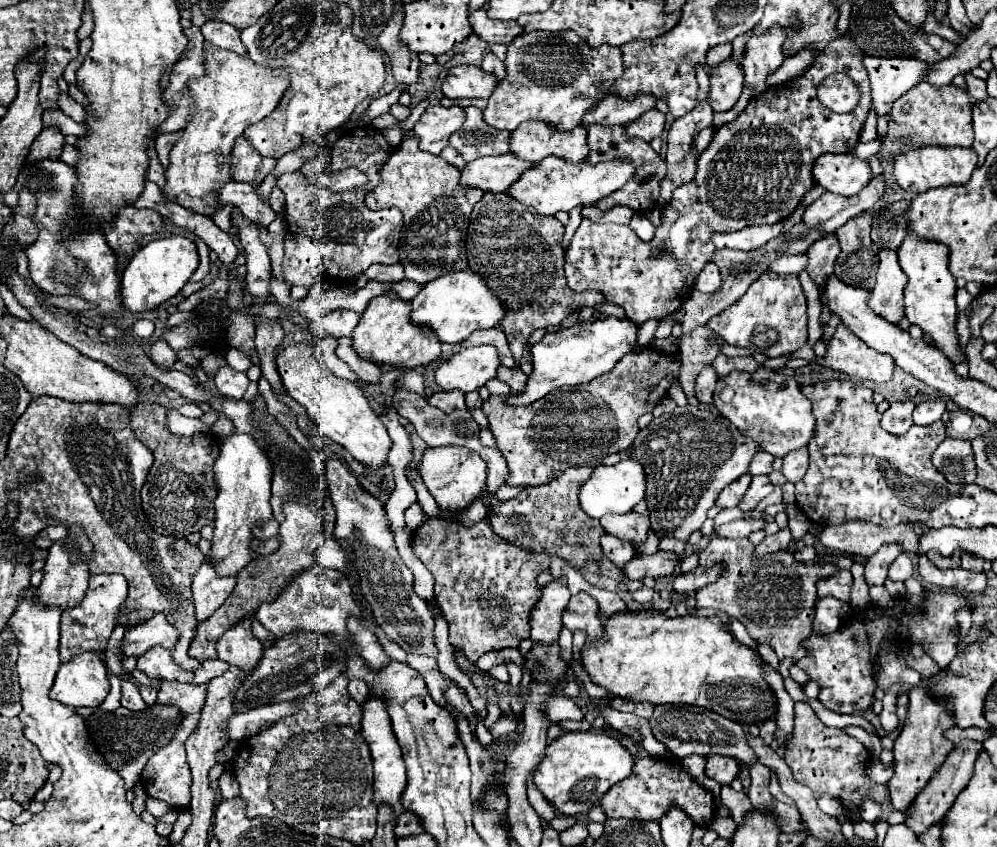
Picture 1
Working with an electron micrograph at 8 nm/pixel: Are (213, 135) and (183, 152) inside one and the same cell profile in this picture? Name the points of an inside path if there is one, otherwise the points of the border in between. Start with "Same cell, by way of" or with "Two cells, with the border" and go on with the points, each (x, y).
Same cell, by way of (198, 144)

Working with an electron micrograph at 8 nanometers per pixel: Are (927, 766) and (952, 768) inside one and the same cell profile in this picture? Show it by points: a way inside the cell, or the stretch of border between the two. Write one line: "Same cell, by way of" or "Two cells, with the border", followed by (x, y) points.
Two cells, with the border (907, 815), (914, 799), (929, 783), (935, 772), (941, 768), (950, 751), (953, 750), (954, 745)

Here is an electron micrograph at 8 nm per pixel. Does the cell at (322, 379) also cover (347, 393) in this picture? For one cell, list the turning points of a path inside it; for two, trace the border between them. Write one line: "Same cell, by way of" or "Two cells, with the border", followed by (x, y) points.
Same cell, by way of (333, 392)

